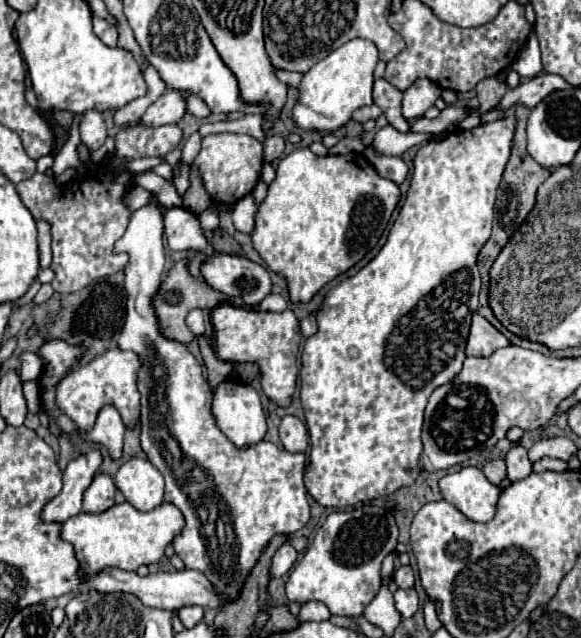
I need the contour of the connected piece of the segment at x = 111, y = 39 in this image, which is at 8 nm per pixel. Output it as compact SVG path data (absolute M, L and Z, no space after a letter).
M93 16L93 30L95 34L107 44L107 46L117 46L117 40L119 40L119 32L113 24L109 24L107 20L103 18L97 18Z

